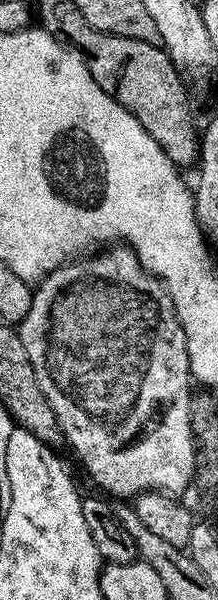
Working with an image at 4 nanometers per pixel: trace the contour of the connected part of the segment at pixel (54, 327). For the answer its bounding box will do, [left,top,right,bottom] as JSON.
[17,247,195,499]

